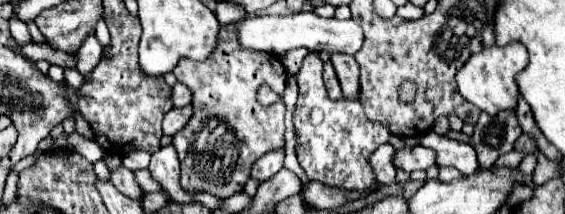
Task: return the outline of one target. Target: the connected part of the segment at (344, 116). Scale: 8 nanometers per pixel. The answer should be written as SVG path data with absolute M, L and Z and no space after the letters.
M310 52L304 58L302 70L298 72L298 104L294 110L294 130L296 130L296 158L310 180L318 180L326 186L336 186L342 190L364 192L376 180L368 166L370 154L390 140L390 132L370 122L364 116L364 108L356 100L332 102L326 94L322 82L322 58Z

